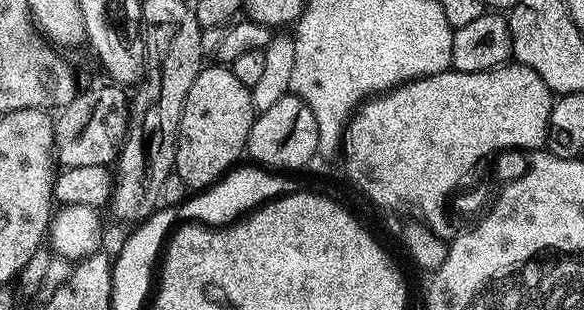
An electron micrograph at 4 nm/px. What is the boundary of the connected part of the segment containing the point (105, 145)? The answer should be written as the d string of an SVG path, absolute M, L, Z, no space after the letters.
M118 84L80 89L74 100L58 111L55 124L55 156L63 168L86 168L92 164L111 166L127 141L129 94Z

